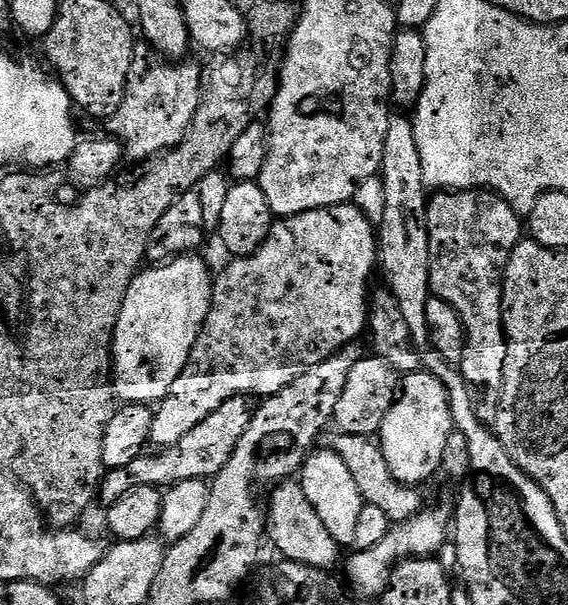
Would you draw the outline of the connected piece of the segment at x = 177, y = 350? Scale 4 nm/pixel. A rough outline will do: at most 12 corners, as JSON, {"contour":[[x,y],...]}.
{"contour":[[199,256],[140,269],[111,340],[120,403],[158,404],[211,311]]}

